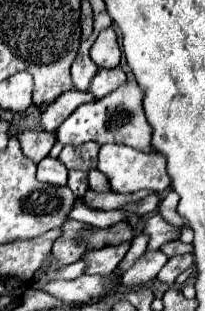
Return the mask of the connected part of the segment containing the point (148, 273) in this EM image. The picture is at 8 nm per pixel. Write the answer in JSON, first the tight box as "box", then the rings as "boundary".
{"box":[121,252,167,288],"boundary":[[[145,252],[121,278],[123,288],[143,286],[157,278],[159,270],[165,266],[167,256],[163,252]]]}

